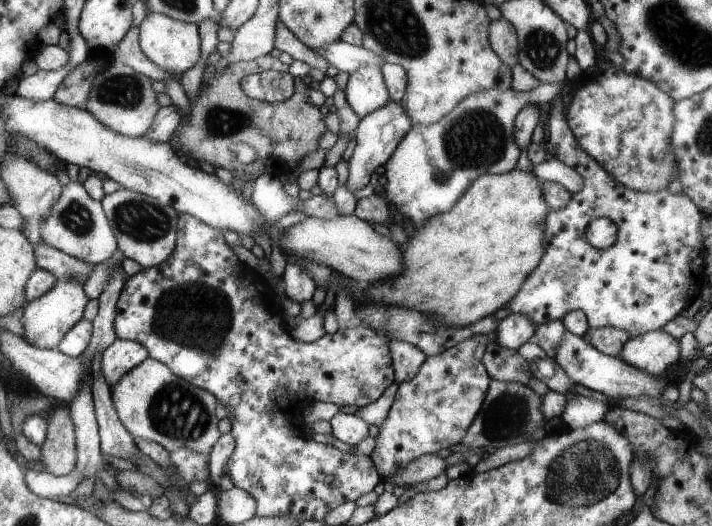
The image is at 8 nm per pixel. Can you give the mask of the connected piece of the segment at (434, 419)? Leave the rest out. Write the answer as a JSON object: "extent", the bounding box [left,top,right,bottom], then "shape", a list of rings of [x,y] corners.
{"extent":[370,336,492,478],"shape":[[[472,336],[441,354],[426,358],[418,374],[412,380],[399,384],[394,403],[379,426],[378,436],[375,437],[376,450],[370,456],[381,478],[392,476],[394,472],[402,470],[408,462],[420,456],[436,454],[440,450],[449,449],[450,446],[459,444],[464,438],[466,430],[472,425],[484,404],[485,395],[492,380],[483,364],[486,344],[488,344],[486,336]]]}

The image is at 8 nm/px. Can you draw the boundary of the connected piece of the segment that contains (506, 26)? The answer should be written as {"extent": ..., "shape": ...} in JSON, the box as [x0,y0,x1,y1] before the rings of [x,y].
{"extent":[488,17,519,69],"shape":[[[500,17],[492,20],[492,25],[488,28],[488,36],[491,48],[498,54],[500,60],[512,69],[519,60],[519,38],[515,26],[506,18]]]}

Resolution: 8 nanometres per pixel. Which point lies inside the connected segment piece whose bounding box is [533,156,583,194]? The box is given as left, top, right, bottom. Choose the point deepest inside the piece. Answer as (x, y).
(551, 169)

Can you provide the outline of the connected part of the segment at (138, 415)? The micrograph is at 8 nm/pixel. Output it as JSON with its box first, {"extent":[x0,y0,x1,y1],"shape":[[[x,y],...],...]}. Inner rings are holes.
{"extent":[111,357,220,454],"shape":[[[149,357],[139,367],[122,376],[111,389],[114,410],[124,428],[135,438],[160,444],[168,453],[188,448],[198,454],[210,454],[220,439],[216,398],[207,390],[175,376],[166,364]]]}

